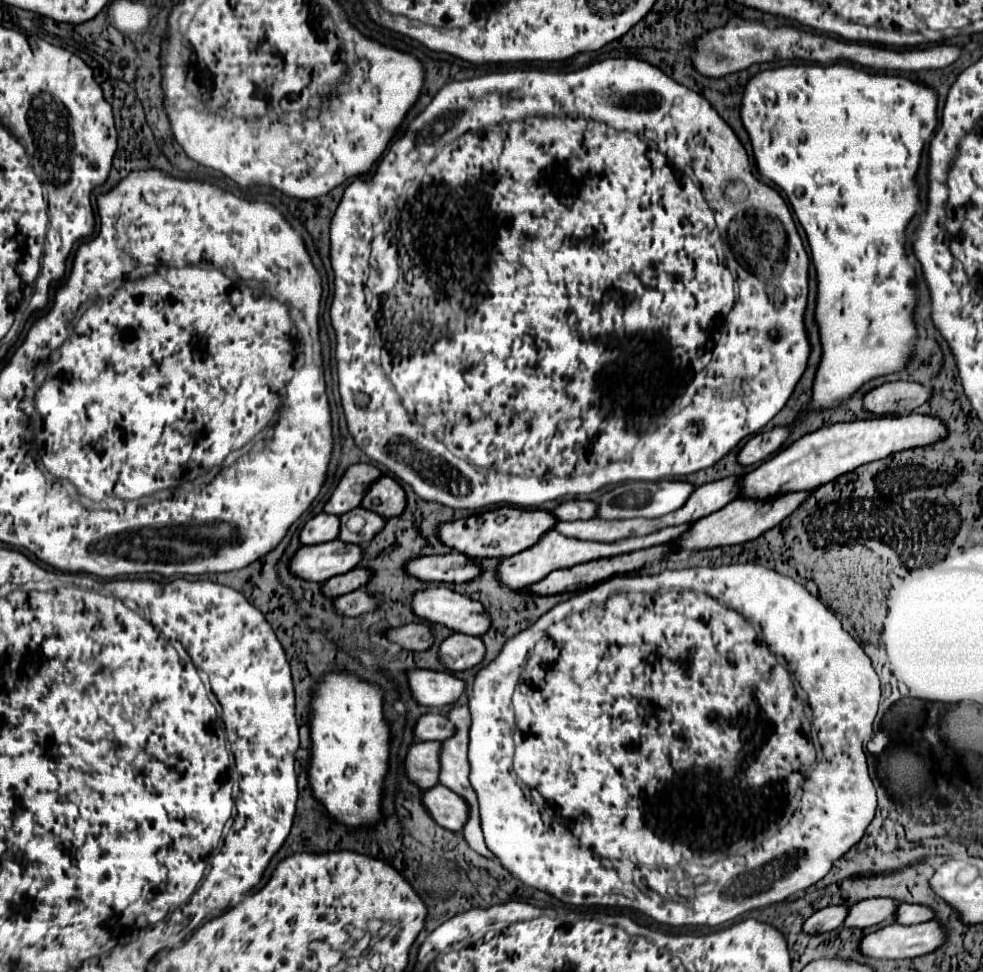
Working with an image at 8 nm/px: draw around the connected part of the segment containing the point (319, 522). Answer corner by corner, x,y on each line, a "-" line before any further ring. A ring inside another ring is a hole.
321,513
307,521
307,525
301,531
301,543
303,545
317,545
339,537
339,515

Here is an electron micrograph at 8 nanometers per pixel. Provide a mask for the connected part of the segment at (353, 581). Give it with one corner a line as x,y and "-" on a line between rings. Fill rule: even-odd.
357,567
357,569
351,569
343,575
335,575
331,577
331,581
325,581
323,585
323,593
329,595
329,597
339,597
339,595
345,595
345,593
351,593
355,589
361,589
363,585
369,583
371,579
371,569
363,569
363,567

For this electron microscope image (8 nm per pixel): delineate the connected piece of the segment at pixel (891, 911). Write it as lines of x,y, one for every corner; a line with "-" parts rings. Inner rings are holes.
875,897
875,899
863,899
855,903
847,915
847,927
871,927
885,919
891,919
897,913
899,901
889,897

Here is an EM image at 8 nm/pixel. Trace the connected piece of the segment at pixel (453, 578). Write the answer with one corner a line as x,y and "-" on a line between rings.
457,551
449,555
413,559
407,563
405,571
409,575
415,575
417,579
437,581
437,583
467,583
483,573
479,559
471,559

